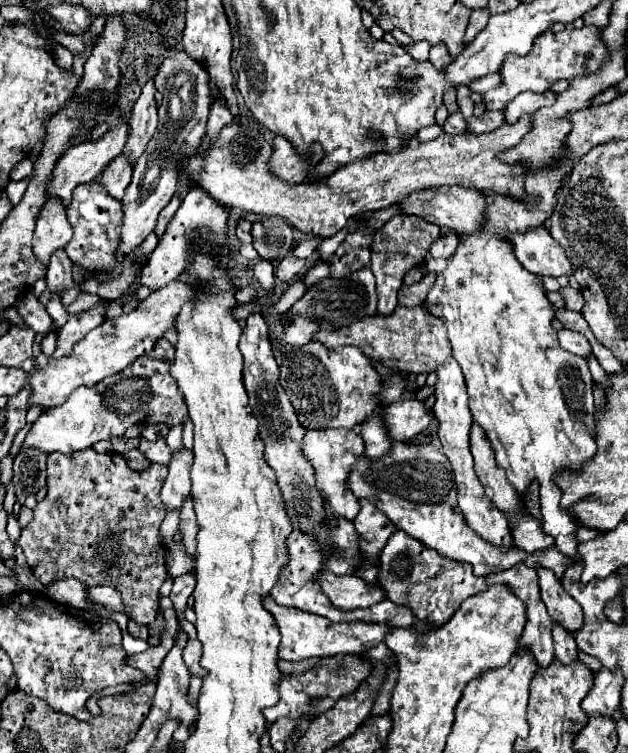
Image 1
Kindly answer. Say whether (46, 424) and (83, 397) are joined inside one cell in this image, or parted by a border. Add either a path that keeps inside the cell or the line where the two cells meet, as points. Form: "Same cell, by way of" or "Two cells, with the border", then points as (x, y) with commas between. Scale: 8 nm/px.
Same cell, by way of (63, 411)

